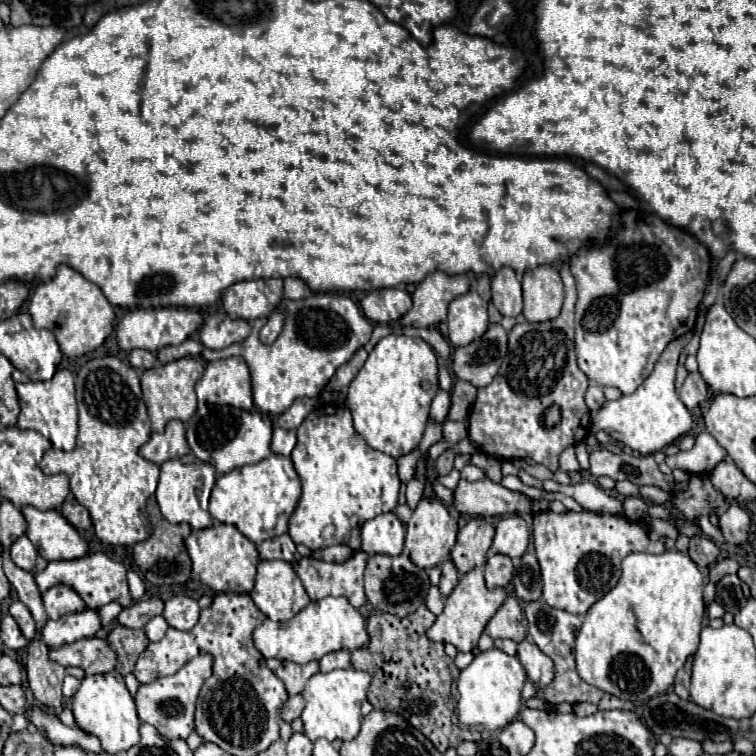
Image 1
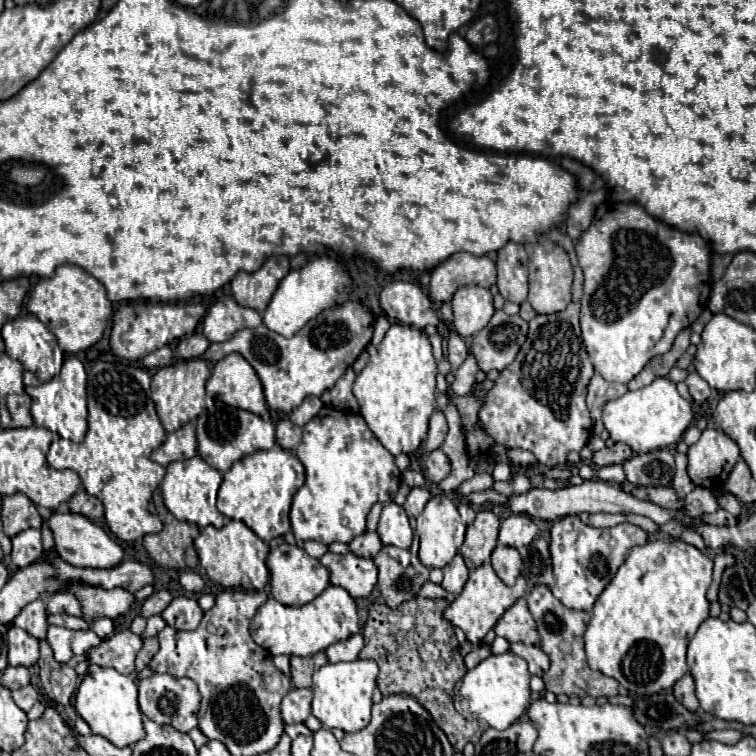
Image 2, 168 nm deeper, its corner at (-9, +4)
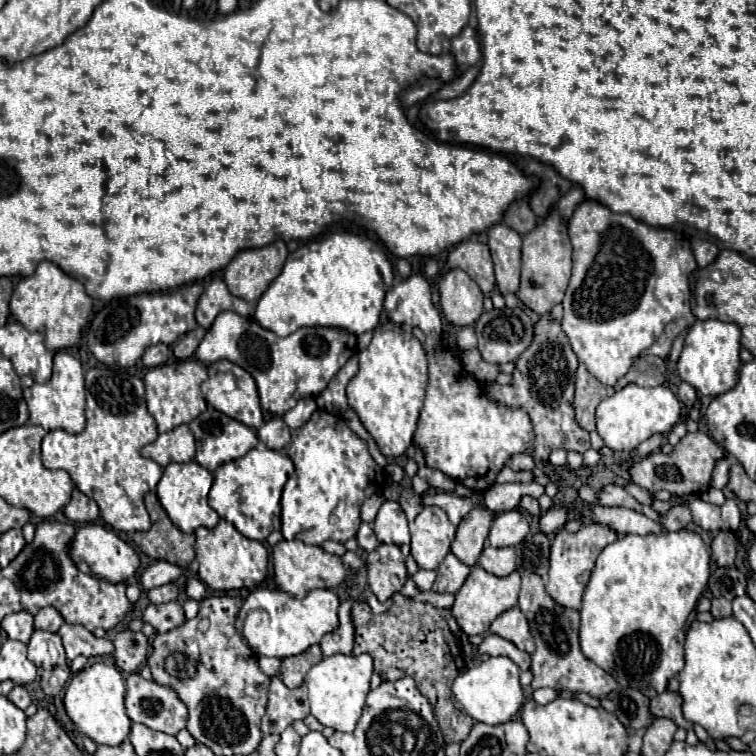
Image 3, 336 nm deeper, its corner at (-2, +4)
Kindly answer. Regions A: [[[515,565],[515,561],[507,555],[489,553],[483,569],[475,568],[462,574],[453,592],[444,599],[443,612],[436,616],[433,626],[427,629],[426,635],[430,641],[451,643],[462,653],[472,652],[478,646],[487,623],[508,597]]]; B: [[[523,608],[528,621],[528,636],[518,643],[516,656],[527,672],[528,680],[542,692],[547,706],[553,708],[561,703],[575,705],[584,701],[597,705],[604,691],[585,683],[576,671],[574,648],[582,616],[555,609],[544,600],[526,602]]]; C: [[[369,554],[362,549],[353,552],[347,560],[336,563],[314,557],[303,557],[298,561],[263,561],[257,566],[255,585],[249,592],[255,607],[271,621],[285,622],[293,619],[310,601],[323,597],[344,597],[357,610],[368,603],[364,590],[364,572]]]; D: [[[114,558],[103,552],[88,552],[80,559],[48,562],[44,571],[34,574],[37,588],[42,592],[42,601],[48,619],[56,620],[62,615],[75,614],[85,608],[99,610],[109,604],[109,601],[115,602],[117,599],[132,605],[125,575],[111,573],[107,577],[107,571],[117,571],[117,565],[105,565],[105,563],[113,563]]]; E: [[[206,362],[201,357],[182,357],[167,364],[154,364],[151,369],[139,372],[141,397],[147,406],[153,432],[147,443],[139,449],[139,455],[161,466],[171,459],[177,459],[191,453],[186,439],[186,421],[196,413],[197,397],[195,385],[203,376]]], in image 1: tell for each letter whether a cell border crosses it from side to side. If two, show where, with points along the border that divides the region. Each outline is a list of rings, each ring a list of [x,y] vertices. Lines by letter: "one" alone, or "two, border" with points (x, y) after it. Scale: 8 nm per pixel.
A: two, border (483, 569), (485, 585), (489, 589), (496, 586), (503, 586), (507, 589)
B: two, border (527, 639), (542, 651), (555, 667), (554, 677), (542, 692)
C: two, border (290, 562), (300, 581), (310, 600)
D: two, border (42, 592), (50, 586), (62, 582), (70, 586), (80, 596), (86, 607)
E: two, border (184, 423), (179, 418), (172, 418), (160, 432), (153, 432)

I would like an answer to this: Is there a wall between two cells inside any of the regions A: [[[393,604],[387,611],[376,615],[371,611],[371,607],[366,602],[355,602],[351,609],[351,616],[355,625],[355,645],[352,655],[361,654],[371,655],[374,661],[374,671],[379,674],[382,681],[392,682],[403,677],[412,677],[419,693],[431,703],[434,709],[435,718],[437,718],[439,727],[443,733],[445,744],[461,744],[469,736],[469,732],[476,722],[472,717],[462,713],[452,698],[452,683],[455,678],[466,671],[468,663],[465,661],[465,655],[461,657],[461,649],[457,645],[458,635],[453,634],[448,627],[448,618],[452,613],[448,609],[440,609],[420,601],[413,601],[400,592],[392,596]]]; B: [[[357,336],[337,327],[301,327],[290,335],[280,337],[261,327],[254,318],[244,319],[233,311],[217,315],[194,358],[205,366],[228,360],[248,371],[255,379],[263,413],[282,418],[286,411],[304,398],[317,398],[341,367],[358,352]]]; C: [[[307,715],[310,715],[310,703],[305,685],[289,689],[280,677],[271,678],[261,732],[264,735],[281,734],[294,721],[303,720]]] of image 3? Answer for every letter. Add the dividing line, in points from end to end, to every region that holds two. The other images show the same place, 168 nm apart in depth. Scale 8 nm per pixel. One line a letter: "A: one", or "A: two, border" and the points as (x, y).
A: one
B: one
C: one

